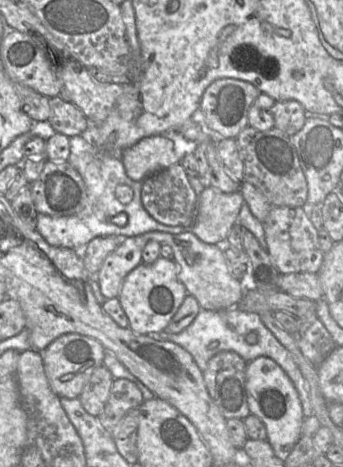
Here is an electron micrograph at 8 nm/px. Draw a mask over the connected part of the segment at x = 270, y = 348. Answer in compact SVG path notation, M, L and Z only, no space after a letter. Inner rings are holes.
M237 308L219 311L201 309L195 319L179 333L172 334L163 330L157 332L153 331L147 334L156 340L168 340L186 349L192 355L202 372L207 369L210 358L220 351L234 351L247 362L259 356L267 356L279 364L292 380L302 404L304 417L313 415L310 396L300 369L291 353L262 322L258 313L242 311ZM251 332L256 332L258 334L258 340L255 344L249 344L246 341L246 336Z

